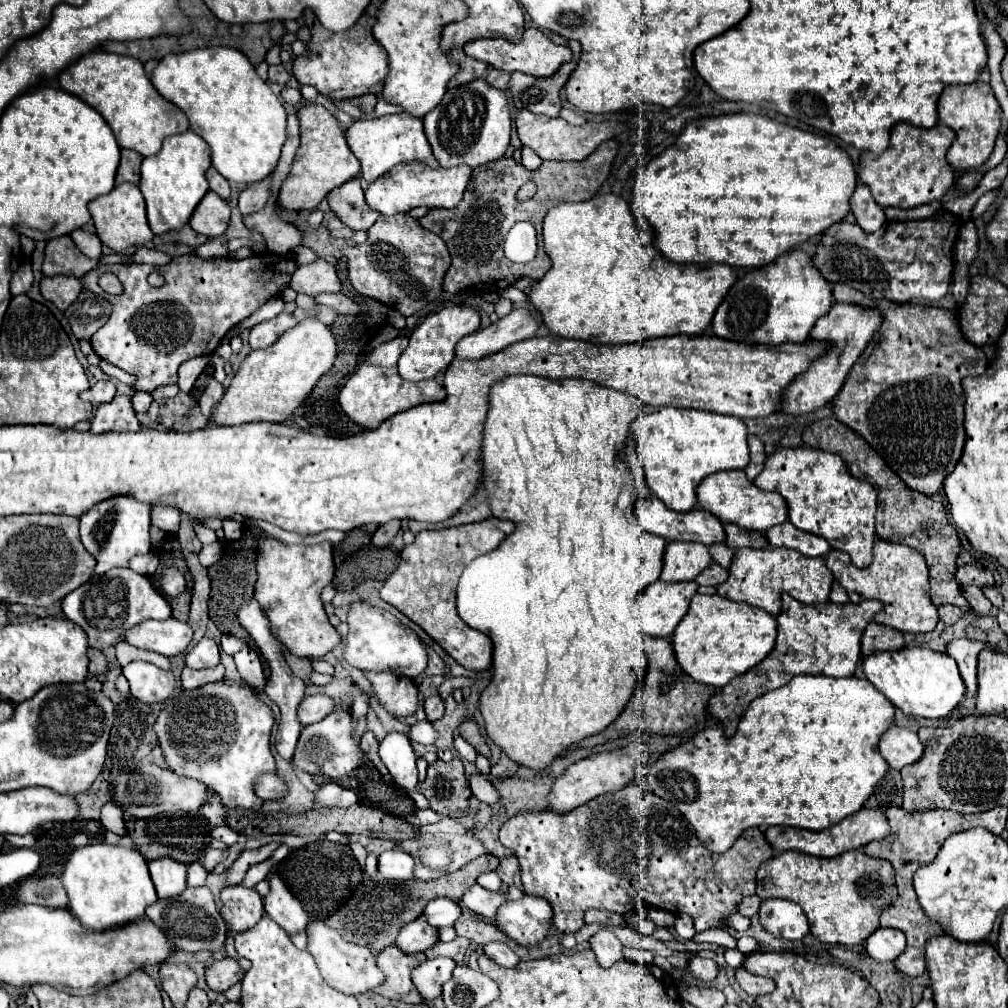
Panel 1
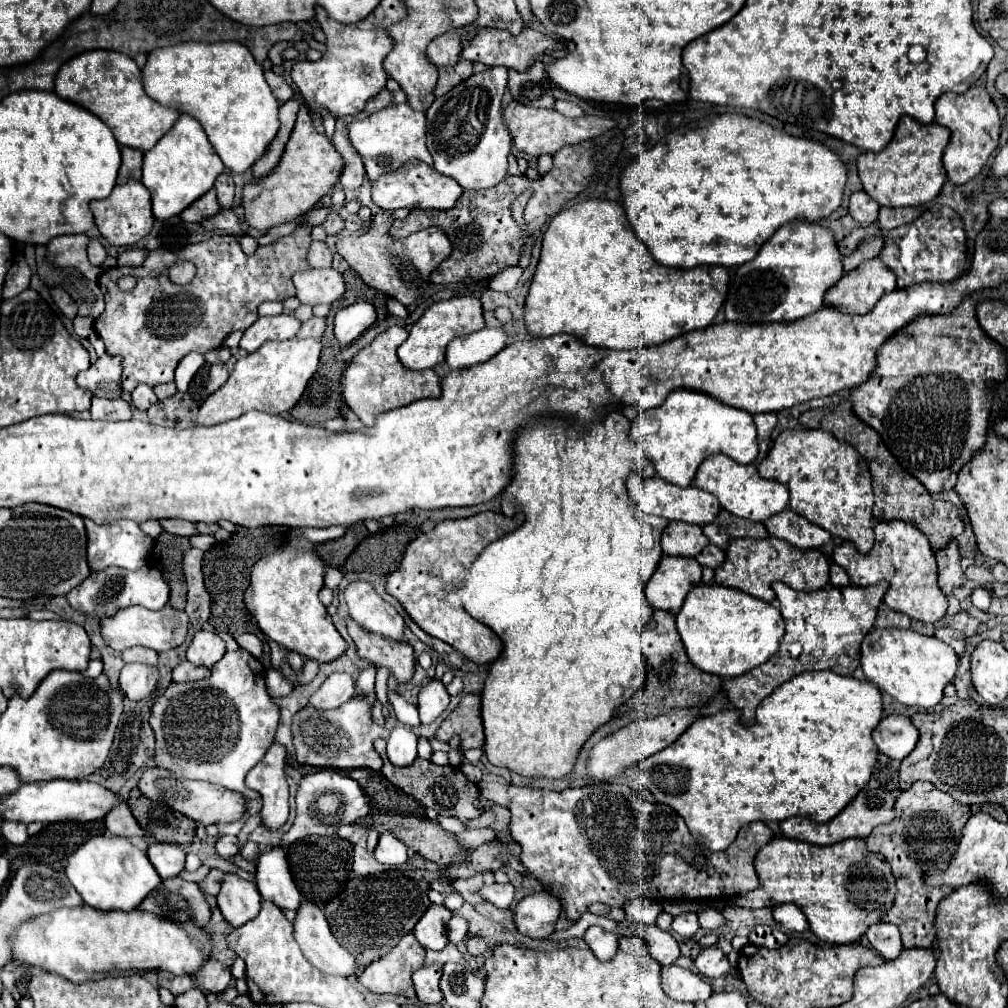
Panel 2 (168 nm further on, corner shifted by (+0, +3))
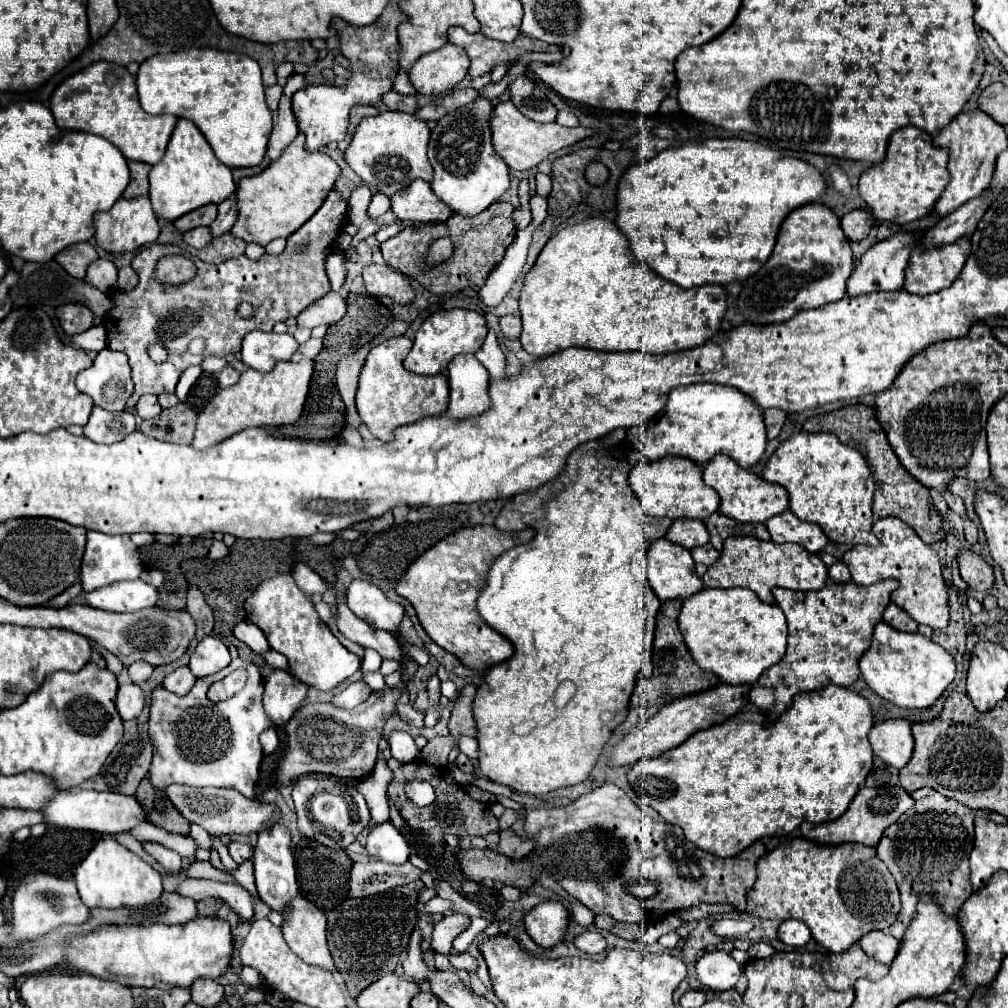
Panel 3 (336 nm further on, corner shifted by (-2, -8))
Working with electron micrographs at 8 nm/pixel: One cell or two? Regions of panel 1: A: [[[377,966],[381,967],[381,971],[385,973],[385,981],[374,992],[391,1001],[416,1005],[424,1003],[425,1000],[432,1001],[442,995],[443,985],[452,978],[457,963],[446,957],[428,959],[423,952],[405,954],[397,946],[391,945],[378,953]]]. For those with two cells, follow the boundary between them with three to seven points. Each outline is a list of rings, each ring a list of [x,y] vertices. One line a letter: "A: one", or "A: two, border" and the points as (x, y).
A: two, border (428, 959), (422, 961), (410, 973), (412, 983), (424, 1000)

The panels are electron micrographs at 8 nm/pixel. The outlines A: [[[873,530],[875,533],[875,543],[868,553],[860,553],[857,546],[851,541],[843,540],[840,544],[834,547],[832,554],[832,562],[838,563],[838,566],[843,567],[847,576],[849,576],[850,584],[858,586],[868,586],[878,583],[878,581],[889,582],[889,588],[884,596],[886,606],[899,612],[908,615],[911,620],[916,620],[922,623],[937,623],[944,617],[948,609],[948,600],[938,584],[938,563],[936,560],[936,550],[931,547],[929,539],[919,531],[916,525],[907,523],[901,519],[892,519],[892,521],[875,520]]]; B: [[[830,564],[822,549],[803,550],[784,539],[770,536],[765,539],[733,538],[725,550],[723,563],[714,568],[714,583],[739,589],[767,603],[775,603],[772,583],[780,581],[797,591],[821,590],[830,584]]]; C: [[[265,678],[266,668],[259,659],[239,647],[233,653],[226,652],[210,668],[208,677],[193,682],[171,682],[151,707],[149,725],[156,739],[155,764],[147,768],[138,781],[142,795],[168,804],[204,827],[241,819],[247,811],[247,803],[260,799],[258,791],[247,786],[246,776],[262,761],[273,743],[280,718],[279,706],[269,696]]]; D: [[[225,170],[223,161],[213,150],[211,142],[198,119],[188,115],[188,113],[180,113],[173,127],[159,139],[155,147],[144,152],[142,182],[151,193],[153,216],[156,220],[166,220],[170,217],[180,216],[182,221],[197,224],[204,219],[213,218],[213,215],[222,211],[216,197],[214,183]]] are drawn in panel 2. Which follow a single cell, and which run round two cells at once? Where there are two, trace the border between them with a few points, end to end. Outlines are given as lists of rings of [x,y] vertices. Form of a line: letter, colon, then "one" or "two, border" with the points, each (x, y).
A: one
B: one
C: two, border (154, 767), (167, 768), (185, 778), (206, 780), (236, 790), (247, 802)
D: two, border (213, 188), (193, 200), (180, 215)

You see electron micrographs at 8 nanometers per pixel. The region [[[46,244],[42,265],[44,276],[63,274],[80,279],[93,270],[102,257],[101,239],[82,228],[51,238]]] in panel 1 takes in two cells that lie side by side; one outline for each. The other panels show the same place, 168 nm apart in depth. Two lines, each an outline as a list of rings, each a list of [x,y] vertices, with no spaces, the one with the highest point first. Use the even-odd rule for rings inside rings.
[[[78,228],[68,234],[72,238],[73,243],[77,246],[81,253],[92,259],[101,259],[102,257],[102,242],[96,234],[85,231],[85,229]]]
[[[68,235],[51,238],[46,244],[42,265],[44,276],[63,274],[80,279],[99,264],[99,259],[81,253]]]

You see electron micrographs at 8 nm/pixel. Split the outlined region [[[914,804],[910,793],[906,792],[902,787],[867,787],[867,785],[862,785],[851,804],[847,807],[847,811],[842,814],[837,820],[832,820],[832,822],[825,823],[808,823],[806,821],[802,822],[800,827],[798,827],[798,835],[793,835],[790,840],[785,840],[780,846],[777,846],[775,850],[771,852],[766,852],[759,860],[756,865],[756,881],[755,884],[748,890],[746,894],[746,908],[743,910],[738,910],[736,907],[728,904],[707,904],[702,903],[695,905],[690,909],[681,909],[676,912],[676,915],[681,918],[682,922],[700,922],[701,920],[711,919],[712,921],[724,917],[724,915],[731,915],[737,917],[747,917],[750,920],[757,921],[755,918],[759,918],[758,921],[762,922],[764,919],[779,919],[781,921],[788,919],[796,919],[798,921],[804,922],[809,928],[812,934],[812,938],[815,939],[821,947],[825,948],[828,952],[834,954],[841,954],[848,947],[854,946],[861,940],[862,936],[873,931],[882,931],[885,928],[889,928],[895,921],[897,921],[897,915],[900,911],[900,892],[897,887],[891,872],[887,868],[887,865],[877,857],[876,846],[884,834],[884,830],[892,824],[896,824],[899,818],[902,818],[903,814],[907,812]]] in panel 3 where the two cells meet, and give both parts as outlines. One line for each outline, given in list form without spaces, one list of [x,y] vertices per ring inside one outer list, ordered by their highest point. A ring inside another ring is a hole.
[[[862,785],[847,811],[837,820],[825,823],[802,822],[798,827],[798,835],[802,838],[823,845],[838,845],[846,843],[858,843],[869,847],[876,847],[881,841],[884,830],[892,824],[896,824],[899,818],[914,804],[910,793],[902,787],[867,787]]]
[[[793,835],[790,840],[785,840],[780,846],[777,846],[775,850],[771,852],[766,852],[759,860],[756,865],[756,881],[755,884],[748,890],[746,894],[746,908],[743,910],[738,910],[736,907],[728,904],[707,904],[702,903],[695,905],[690,909],[681,909],[676,912],[676,915],[681,918],[682,922],[700,922],[701,920],[711,919],[712,921],[724,917],[724,915],[731,915],[737,917],[747,917],[750,920],[757,921],[755,918],[759,918],[758,921],[762,922],[764,919],[779,919],[781,921],[788,919],[796,919],[798,921],[804,922],[809,928],[812,934],[812,938],[815,939],[821,947],[825,948],[828,952],[834,954],[841,954],[848,947],[854,946],[861,940],[862,936],[873,931],[882,931],[885,928],[889,928],[895,921],[897,921],[897,915],[900,911],[900,892],[897,887],[891,872],[887,868],[887,865],[877,857],[876,847],[869,847],[858,843],[846,843],[838,845],[823,845],[817,844],[816,842],[810,842],[799,835]]]

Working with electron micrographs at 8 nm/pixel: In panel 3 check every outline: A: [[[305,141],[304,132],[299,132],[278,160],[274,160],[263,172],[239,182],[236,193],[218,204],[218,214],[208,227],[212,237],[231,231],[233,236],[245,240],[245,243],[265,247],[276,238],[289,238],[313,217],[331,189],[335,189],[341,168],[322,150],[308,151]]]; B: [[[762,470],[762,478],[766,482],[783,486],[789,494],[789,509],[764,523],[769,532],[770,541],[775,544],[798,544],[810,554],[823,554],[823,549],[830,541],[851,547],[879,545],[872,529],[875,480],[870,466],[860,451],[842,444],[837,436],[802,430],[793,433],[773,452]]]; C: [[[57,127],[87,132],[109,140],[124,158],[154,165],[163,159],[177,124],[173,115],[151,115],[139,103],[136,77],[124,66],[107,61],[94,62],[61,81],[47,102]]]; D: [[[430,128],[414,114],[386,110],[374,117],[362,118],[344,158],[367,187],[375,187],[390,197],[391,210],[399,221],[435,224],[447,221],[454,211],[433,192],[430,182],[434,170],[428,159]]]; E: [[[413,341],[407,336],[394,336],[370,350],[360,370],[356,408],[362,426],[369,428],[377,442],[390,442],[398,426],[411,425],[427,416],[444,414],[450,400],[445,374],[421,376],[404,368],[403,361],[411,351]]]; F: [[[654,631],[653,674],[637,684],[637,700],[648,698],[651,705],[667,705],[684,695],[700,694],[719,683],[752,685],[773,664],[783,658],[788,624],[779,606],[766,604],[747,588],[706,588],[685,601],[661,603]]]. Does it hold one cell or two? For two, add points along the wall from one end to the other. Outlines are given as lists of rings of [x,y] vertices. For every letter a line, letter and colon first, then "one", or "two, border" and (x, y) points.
A: two, border (236, 193), (237, 214), (234, 224), (230, 228), (231, 230)
B: two, border (787, 509), (790, 509), (800, 519), (815, 523), (829, 541)
C: one
D: two, border (429, 183), (417, 178), (405, 187), (398, 189), (390, 197)
E: one
F: two, border (682, 601), (677, 616), (677, 626), (688, 654), (699, 668), (714, 673), (720, 682)

